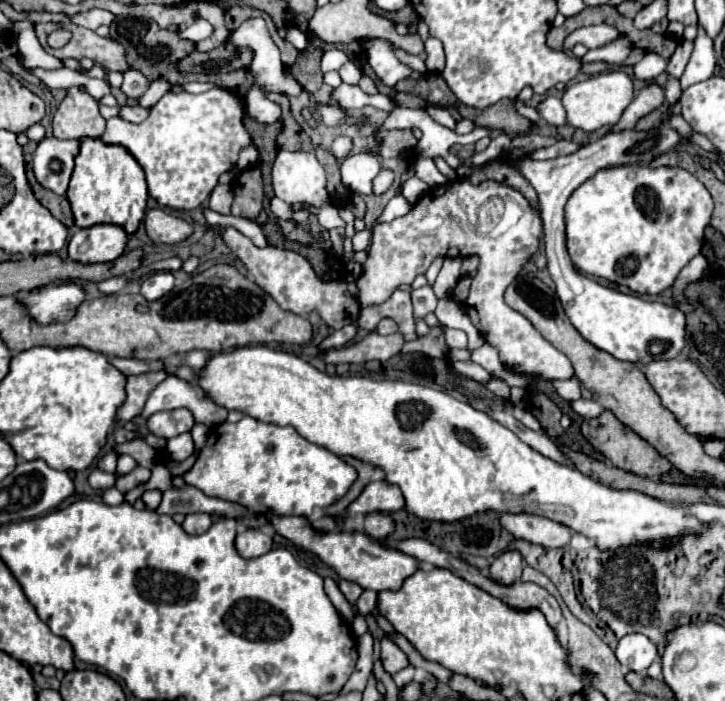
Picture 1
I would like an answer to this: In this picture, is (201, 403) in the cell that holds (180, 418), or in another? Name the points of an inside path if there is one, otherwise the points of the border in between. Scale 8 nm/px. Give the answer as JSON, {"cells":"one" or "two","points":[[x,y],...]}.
{"cells":"two","points":[[147,417],[151,414],[159,413],[160,411],[171,411],[172,409],[186,408],[187,410],[191,411],[191,414],[194,416],[195,422]]}

